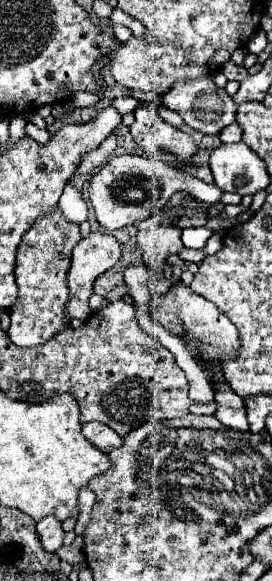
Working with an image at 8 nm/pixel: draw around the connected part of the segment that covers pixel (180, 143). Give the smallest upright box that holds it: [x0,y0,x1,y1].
[131,103,197,161]

